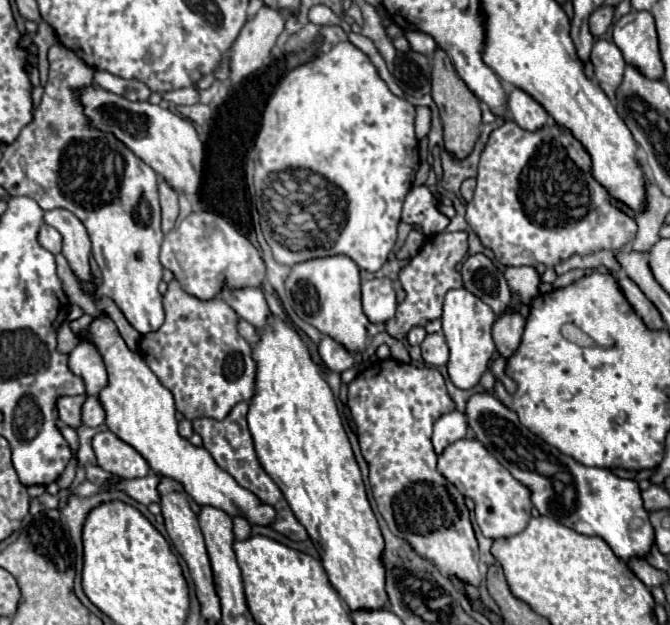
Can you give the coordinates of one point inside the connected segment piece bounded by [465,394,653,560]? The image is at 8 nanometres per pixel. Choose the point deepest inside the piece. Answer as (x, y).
(593, 501)

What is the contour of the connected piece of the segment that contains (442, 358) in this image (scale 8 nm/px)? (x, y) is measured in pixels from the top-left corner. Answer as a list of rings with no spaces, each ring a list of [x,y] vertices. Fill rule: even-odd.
[[[427,334],[421,342],[421,356],[431,366],[443,366],[449,360],[449,348],[443,334]]]

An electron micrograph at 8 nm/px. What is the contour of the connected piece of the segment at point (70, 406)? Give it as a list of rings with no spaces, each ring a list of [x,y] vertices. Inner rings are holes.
[[[85,394],[83,396],[63,396],[63,398],[59,398],[57,410],[59,410],[61,422],[65,422],[67,426],[77,430],[83,424],[81,422],[81,406],[83,406],[85,398],[87,398]]]

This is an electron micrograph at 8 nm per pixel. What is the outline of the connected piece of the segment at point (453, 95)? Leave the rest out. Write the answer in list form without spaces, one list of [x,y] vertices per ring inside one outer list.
[[[437,48],[433,54],[433,100],[439,108],[441,114],[441,122],[443,122],[443,132],[445,132],[445,148],[455,156],[455,158],[465,158],[477,138],[479,138],[479,126],[481,126],[481,108],[479,108],[479,100],[473,96],[473,92],[465,86],[465,82],[455,74],[455,68],[451,66],[451,60],[447,58],[447,54]]]

